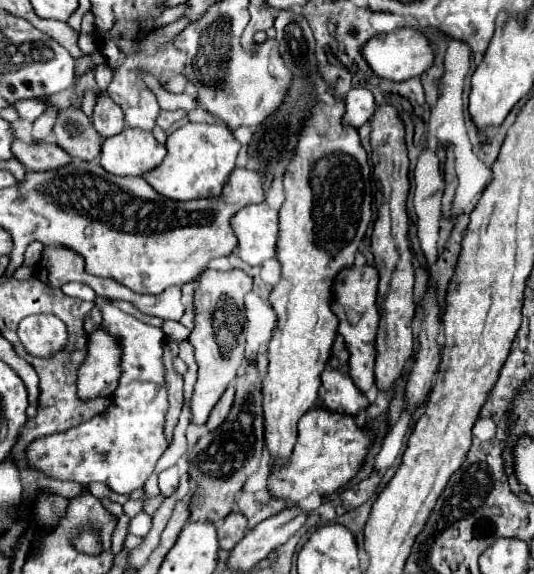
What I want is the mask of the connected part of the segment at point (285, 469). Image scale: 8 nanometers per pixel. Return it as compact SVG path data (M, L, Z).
M313 408L309 410L305 416L301 416L299 420L299 436L297 436L297 444L293 446L293 454L283 460L281 464L277 464L267 478L267 490L273 498L281 498L281 500L291 500L293 504L299 504L303 498L307 498L309 494L317 492L321 496L335 492L339 486L345 486L361 468L361 462L369 450L369 444L373 440L371 432L365 432L363 428L355 426L355 418L347 416L347 414L333 414L329 410L321 410L321 408Z

